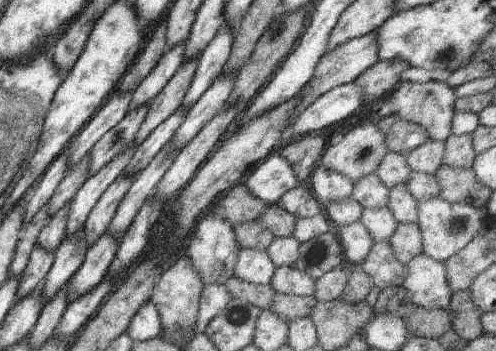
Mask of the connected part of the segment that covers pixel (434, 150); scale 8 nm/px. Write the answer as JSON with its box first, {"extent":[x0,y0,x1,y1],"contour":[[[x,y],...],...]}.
{"extent":[406,140,445,175],"contour":[[[428,140],[424,145],[412,149],[406,161],[412,172],[435,175],[443,164],[445,142]]]}

